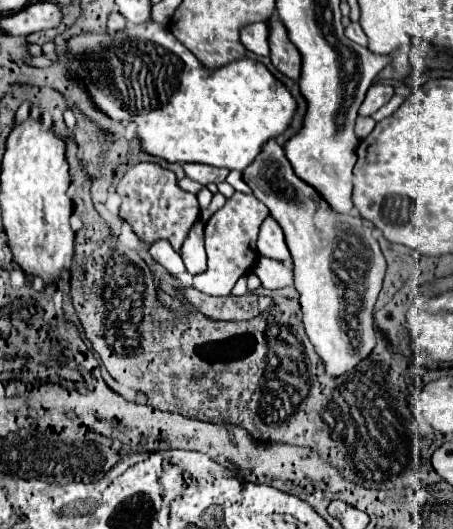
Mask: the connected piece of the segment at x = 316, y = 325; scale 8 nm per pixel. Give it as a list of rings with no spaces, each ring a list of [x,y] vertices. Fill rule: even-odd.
[[[267,140],[263,144],[263,150],[255,158],[255,162],[251,162],[243,170],[243,180],[253,190],[253,196],[267,206],[269,214],[275,218],[275,222],[279,222],[285,234],[285,242],[295,264],[293,274],[295,274],[295,288],[299,292],[299,304],[303,312],[301,320],[305,326],[305,334],[309,336],[317,356],[325,364],[325,374],[329,378],[339,378],[343,374],[349,374],[349,370],[355,370],[357,364],[369,358],[375,348],[373,306],[387,270],[377,240],[363,226],[359,216],[335,214],[309,184],[297,178],[289,160],[285,158],[283,146],[279,146],[277,140]]]

